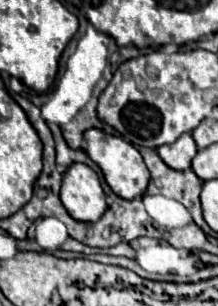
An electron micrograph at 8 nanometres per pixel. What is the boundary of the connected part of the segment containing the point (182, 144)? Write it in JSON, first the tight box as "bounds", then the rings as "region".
{"bounds":[158,134,198,170],"region":[[[182,134],[174,144],[166,144],[158,148],[160,158],[174,170],[188,170],[196,152],[198,148],[190,134]]]}

